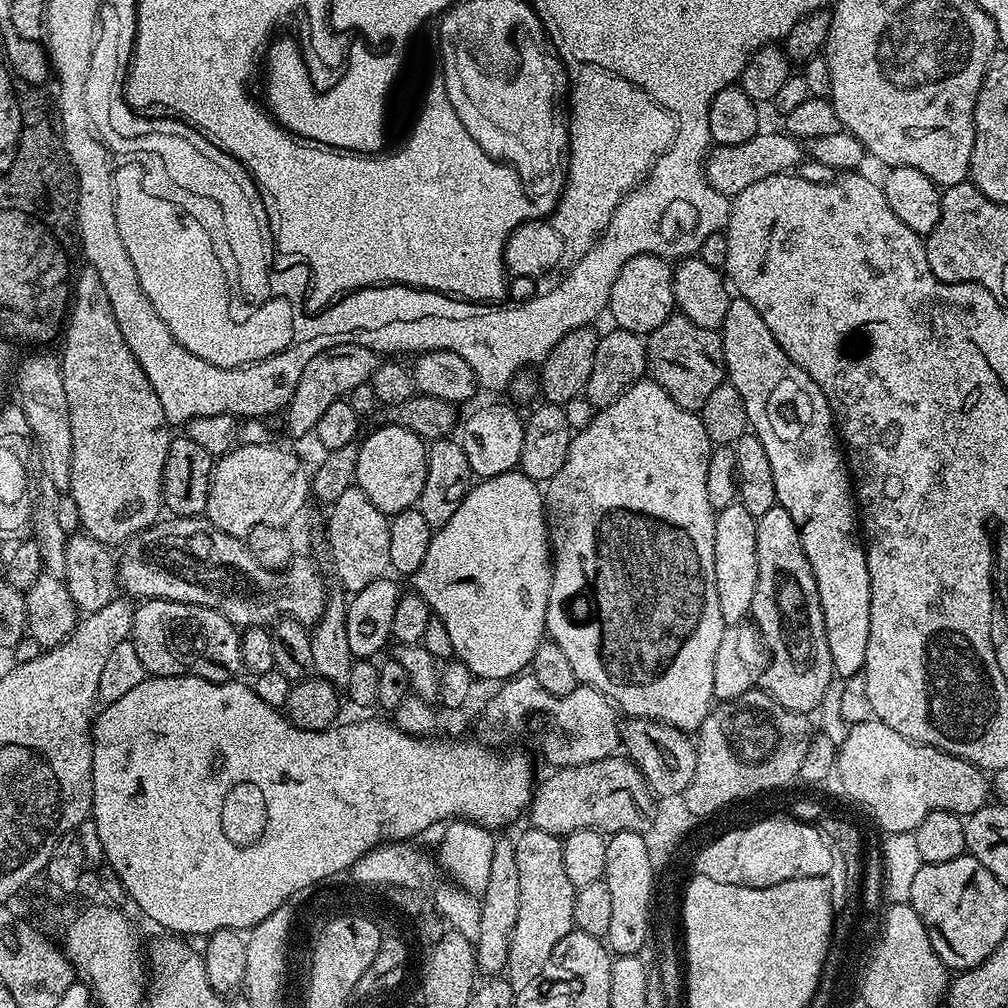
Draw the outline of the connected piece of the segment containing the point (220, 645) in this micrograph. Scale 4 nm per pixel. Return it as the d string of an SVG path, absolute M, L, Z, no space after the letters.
M144 600L135 605L130 639L148 676L201 676L219 684L237 679L244 668L240 638L237 625L231 624L221 612L197 604L179 604L177 600Z

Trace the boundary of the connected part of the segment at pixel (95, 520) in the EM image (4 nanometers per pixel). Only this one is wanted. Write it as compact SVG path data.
M88 271L80 282L79 292L62 332L64 353L58 356L62 386L66 386L66 406L70 410L70 495L78 506L80 528L98 542L120 546L161 519L162 474L173 433L164 416L162 402L158 402L158 394L154 394L154 386L150 386L142 366L138 366L134 354L130 354L122 330L118 330L118 322L114 322L114 310L110 310L110 298L106 298L102 280Z

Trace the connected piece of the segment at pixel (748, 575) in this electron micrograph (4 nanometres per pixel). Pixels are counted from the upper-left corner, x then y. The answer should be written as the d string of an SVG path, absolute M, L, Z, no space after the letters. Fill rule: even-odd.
M734 503L726 506L726 510L717 512L714 522L714 578L718 586L718 607L722 610L725 625L743 624L749 619L754 590L758 586L758 534L756 533L756 517L746 511L746 506Z

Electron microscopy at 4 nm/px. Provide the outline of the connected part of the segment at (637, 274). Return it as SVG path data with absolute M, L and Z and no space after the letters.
M642 254L630 258L622 270L618 270L618 278L614 278L614 286L607 289L608 308L612 311L612 324L615 327L647 334L658 330L666 318L673 315L676 308L674 286L672 285L673 265L661 256Z

